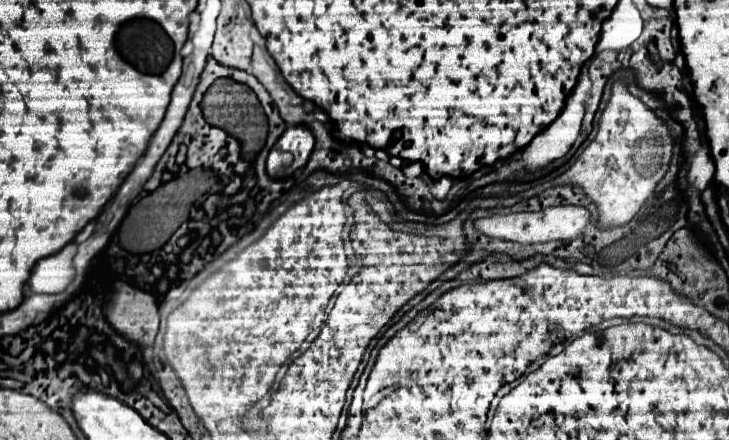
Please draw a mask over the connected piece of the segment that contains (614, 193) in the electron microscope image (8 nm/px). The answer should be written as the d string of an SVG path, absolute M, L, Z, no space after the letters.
M624 79L612 87L612 97L600 117L598 135L574 161L574 165L554 179L554 185L576 183L598 205L598 221L602 227L628 223L640 207L652 197L656 185L666 175L674 139L668 125L648 109L640 97L628 91Z

